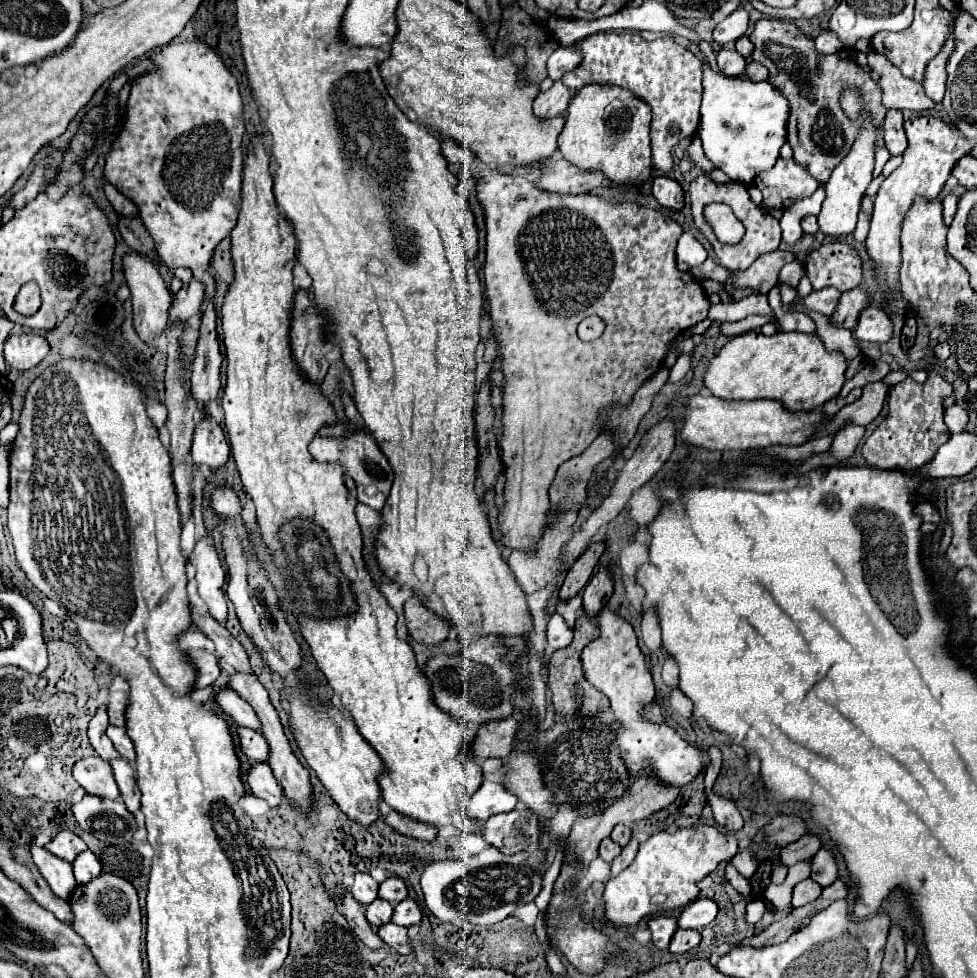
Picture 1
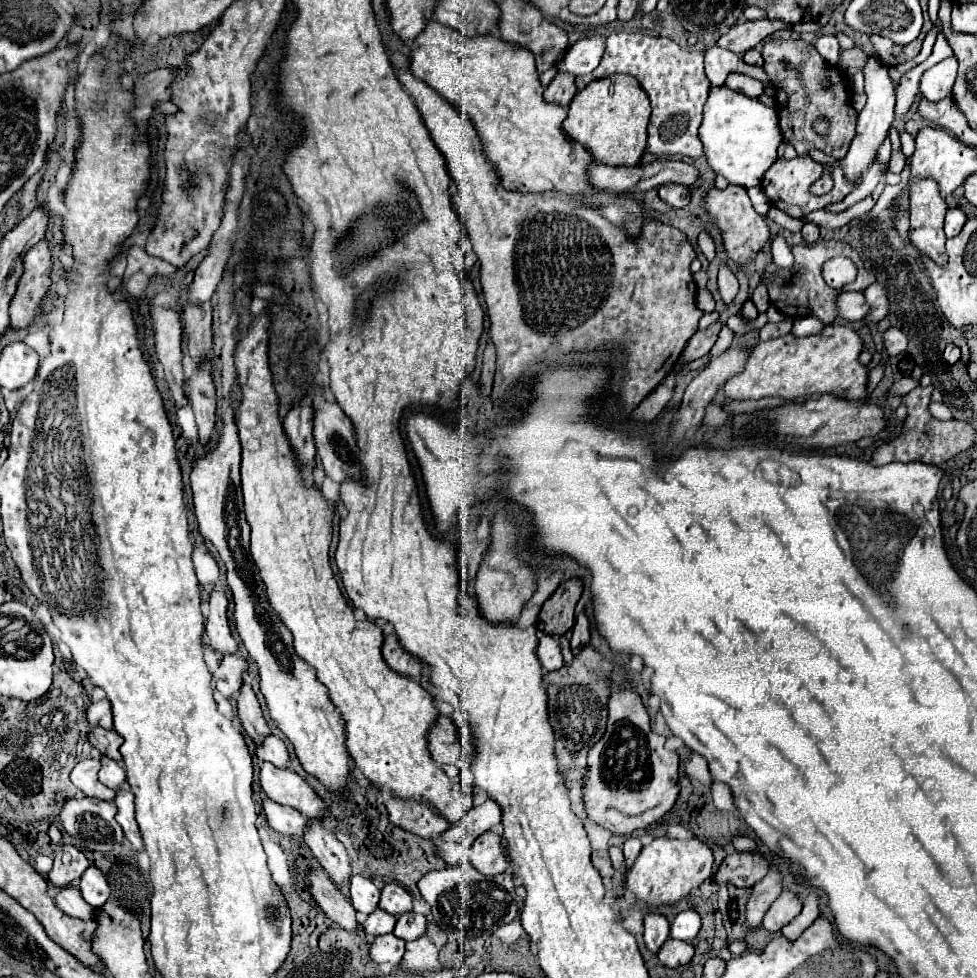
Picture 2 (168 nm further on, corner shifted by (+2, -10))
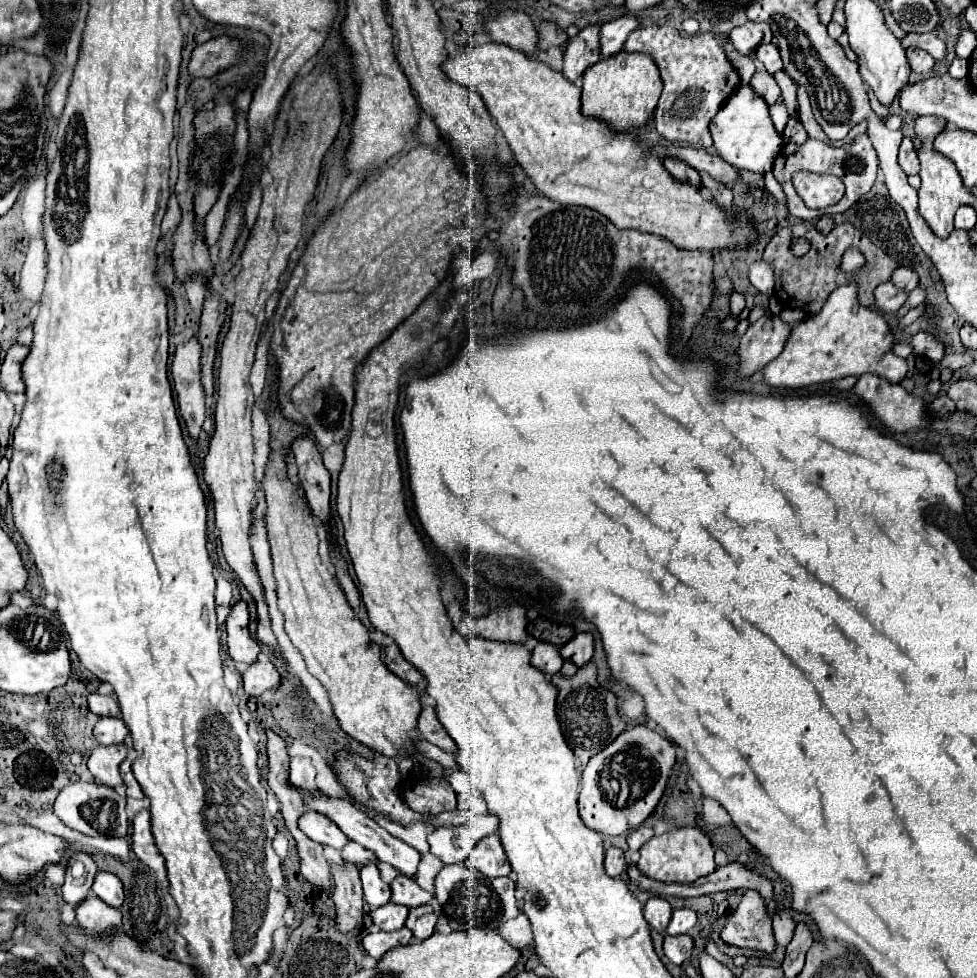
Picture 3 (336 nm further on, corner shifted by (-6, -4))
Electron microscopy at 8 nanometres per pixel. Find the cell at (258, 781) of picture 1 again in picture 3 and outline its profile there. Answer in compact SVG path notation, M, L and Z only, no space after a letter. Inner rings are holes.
M308 811L300 817L300 829L320 845L330 845L334 849L342 849L350 839L340 831L340 827L334 821L328 821L322 813Z

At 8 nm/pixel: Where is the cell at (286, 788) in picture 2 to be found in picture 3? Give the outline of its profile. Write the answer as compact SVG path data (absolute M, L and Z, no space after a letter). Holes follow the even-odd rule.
M302 791L302 795L304 795L304 801L306 801L308 807L312 807L314 811L330 817L336 825L340 825L340 829L342 829L352 841L356 841L356 843L360 843L362 847L374 851L376 857L378 857L378 861L384 861L384 863L392 865L394 869L398 869L402 875L414 879L416 869L418 869L418 863L420 863L420 857L422 857L414 847L410 847L410 845L404 843L402 839L390 835L390 833L388 833L386 829L382 829L372 817L368 817L364 811L360 811L358 807L354 807L354 805L348 803L346 799L334 799L334 797L326 797L326 795L308 795L308 793L304 793L304 791Z

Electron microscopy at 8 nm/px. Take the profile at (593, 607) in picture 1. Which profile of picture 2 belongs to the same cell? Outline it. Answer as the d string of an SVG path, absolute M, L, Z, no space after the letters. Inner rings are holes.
M582 611L578 617L576 617L576 625L572 629L572 639L570 639L570 645L572 645L572 653L578 655L578 651L588 643L590 639L590 621L586 617L586 613Z

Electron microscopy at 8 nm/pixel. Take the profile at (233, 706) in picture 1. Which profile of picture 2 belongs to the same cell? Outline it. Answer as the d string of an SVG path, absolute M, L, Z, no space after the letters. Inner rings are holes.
M272 733L268 735L268 739L264 739L264 743L260 743L260 747L256 747L256 757L260 761L270 761L276 767L284 767L288 763L288 751L284 741Z

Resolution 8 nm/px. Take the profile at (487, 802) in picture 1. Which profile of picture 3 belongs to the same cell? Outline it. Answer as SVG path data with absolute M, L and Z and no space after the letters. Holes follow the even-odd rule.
M486 815L486 817L478 817L474 819L470 825L458 825L458 827L442 827L436 829L430 837L430 853L436 855L444 865L452 865L452 863L464 863L470 849L486 835L496 833L496 817L494 815Z

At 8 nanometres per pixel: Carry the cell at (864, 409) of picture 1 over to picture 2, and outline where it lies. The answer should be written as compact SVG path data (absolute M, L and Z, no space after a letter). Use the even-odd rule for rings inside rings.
M904 377L904 379L900 379L900 381L896 381L892 387L890 387L890 395L906 395L906 393L910 393L914 387L918 385L918 381L914 381L912 377Z

